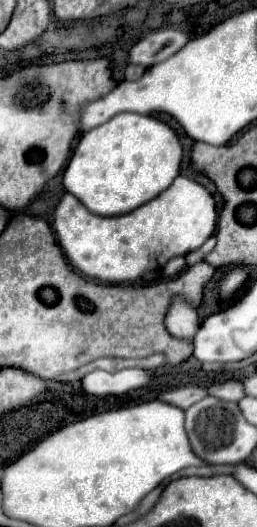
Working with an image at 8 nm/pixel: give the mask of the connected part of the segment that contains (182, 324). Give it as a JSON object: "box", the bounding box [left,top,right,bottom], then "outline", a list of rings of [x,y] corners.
{"box":[164,297,200,341],"outline":[[[172,297],[170,309],[164,317],[164,325],[172,337],[192,341],[192,337],[196,335],[196,331],[200,327],[198,311],[196,311],[196,307],[192,307],[192,303],[188,303],[188,299]]]}

